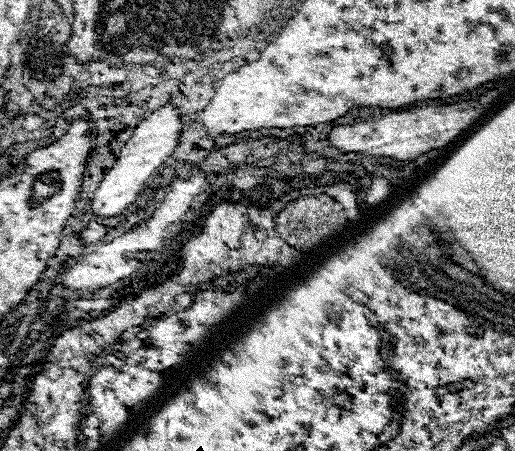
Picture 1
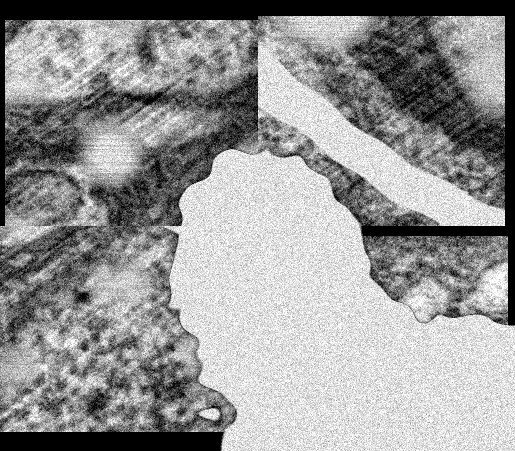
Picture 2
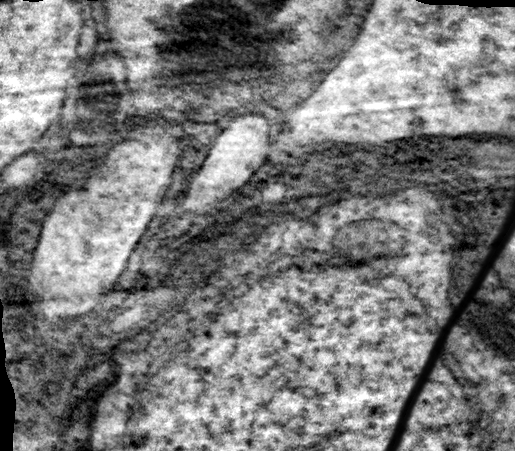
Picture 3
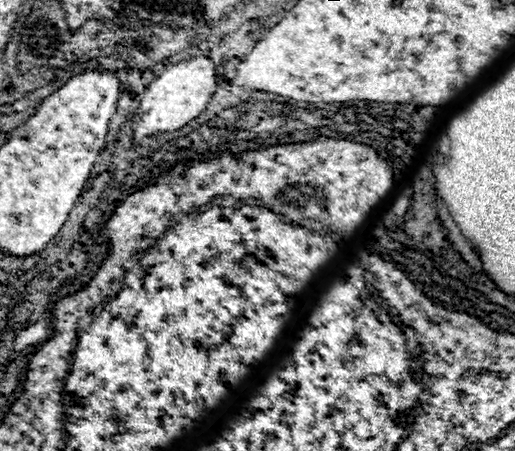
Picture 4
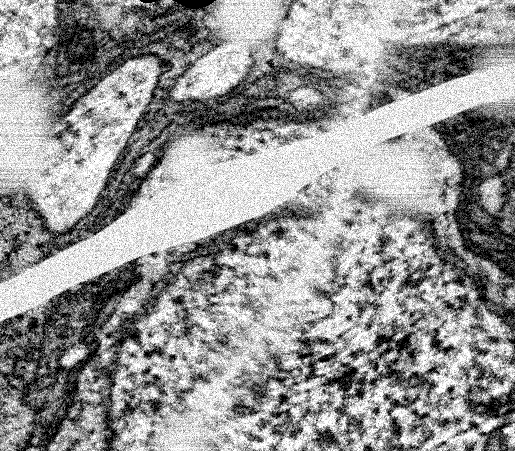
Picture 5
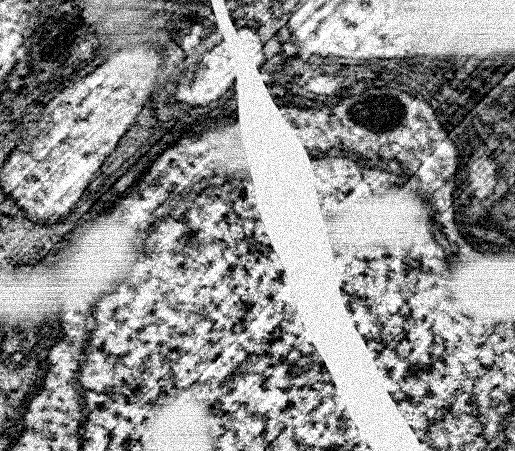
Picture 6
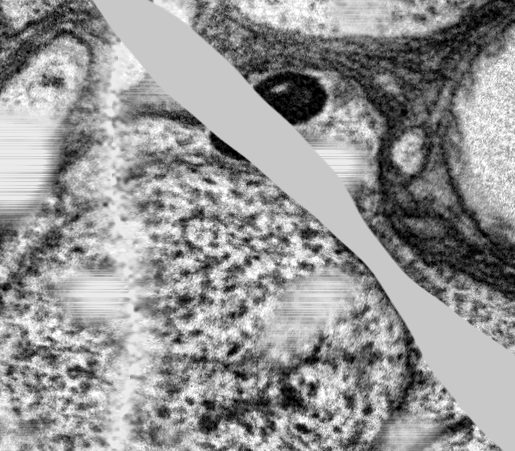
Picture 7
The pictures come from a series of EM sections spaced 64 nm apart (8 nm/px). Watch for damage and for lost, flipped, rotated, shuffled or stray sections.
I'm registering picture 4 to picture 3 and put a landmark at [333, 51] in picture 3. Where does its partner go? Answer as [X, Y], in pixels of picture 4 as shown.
[275, 9]

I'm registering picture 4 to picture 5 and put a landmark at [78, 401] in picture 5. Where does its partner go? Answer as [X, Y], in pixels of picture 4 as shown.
[24, 386]

